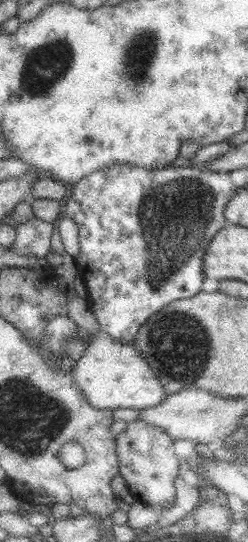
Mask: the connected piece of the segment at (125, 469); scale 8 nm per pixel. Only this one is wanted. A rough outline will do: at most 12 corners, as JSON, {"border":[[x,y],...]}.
{"border":[[142,419],[117,435],[120,476],[134,498],[177,501],[170,433]]}

